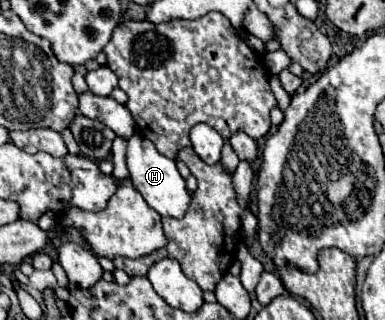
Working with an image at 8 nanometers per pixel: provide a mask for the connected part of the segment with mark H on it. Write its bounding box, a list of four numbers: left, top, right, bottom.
[127,135,191,219]

